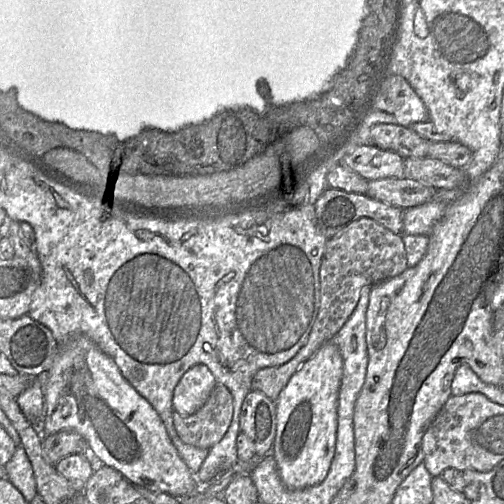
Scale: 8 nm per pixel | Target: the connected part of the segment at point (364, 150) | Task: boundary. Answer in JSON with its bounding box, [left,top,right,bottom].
[341,145,405,181]

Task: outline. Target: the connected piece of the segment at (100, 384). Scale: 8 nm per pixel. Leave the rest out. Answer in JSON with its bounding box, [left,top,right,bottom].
[34,338,198,497]

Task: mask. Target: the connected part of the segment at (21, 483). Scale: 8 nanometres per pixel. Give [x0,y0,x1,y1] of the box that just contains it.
[5,445,37,503]

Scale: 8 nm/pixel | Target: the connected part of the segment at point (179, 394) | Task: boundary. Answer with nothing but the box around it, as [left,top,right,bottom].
[173,364,216,416]

